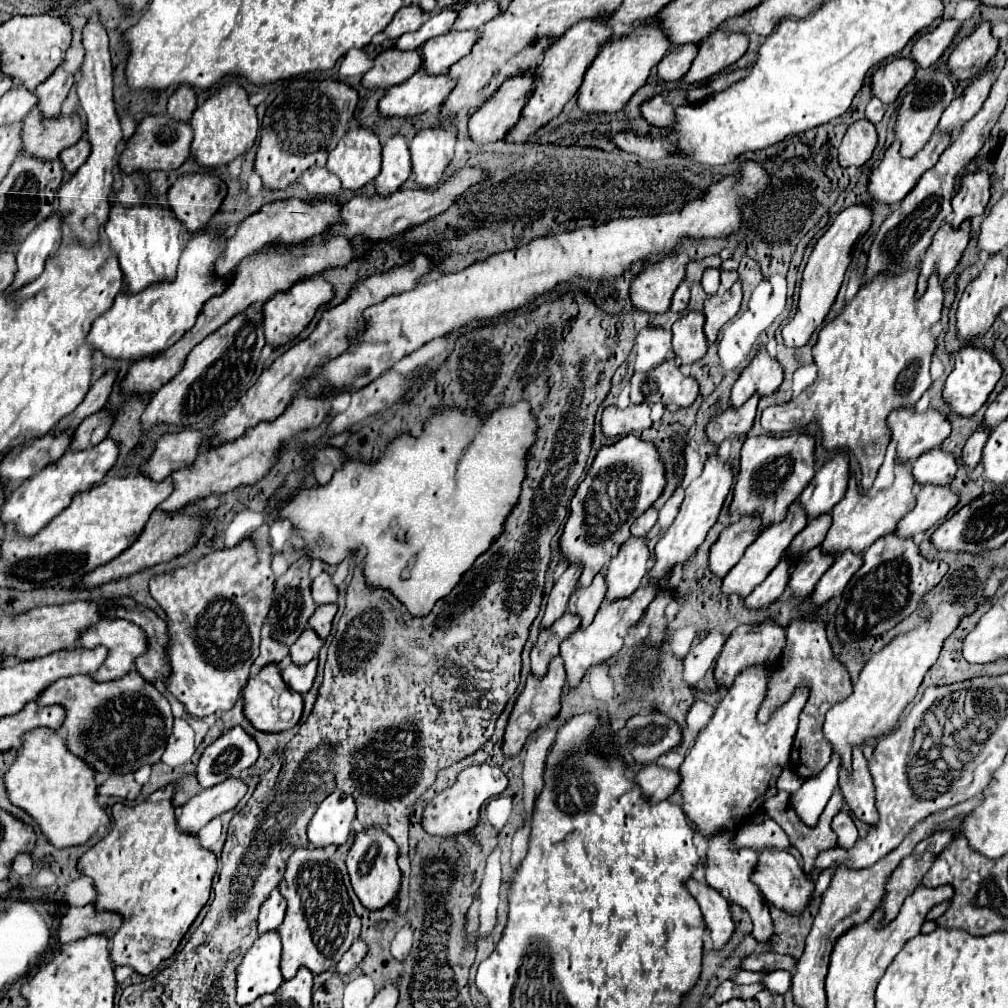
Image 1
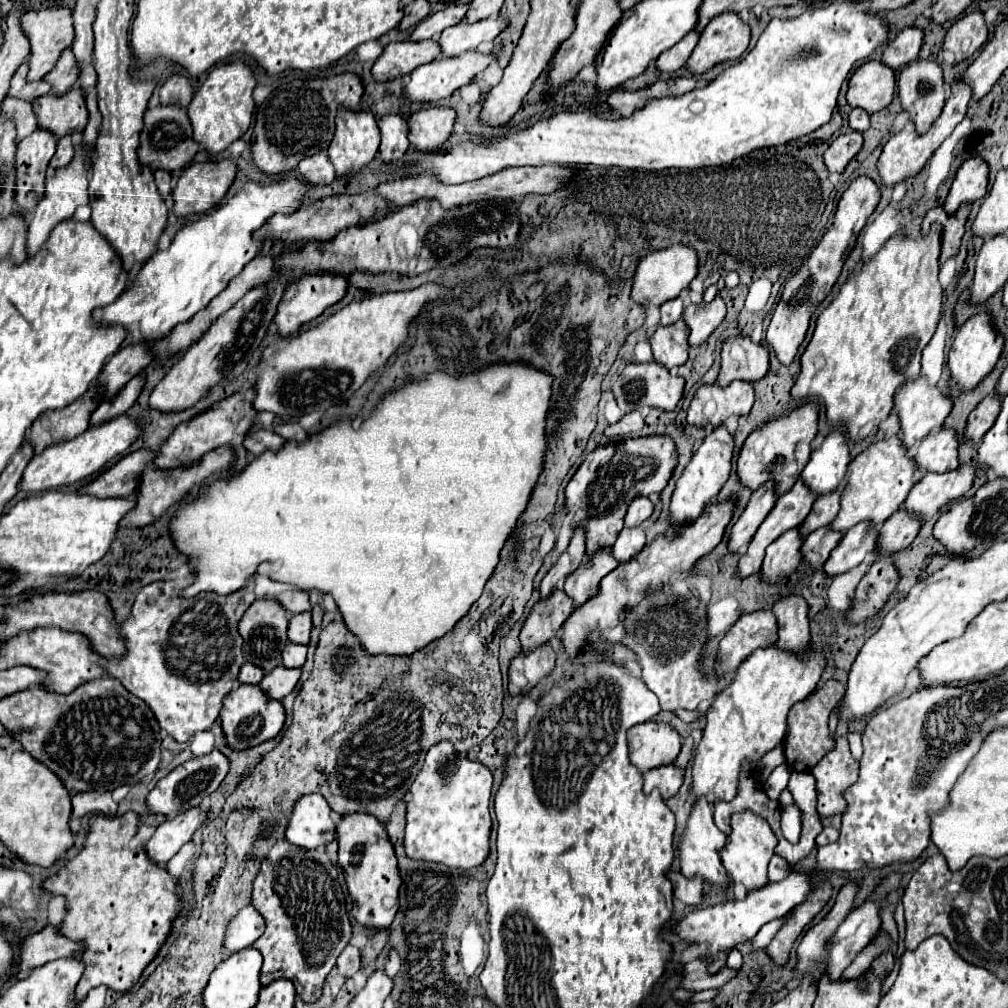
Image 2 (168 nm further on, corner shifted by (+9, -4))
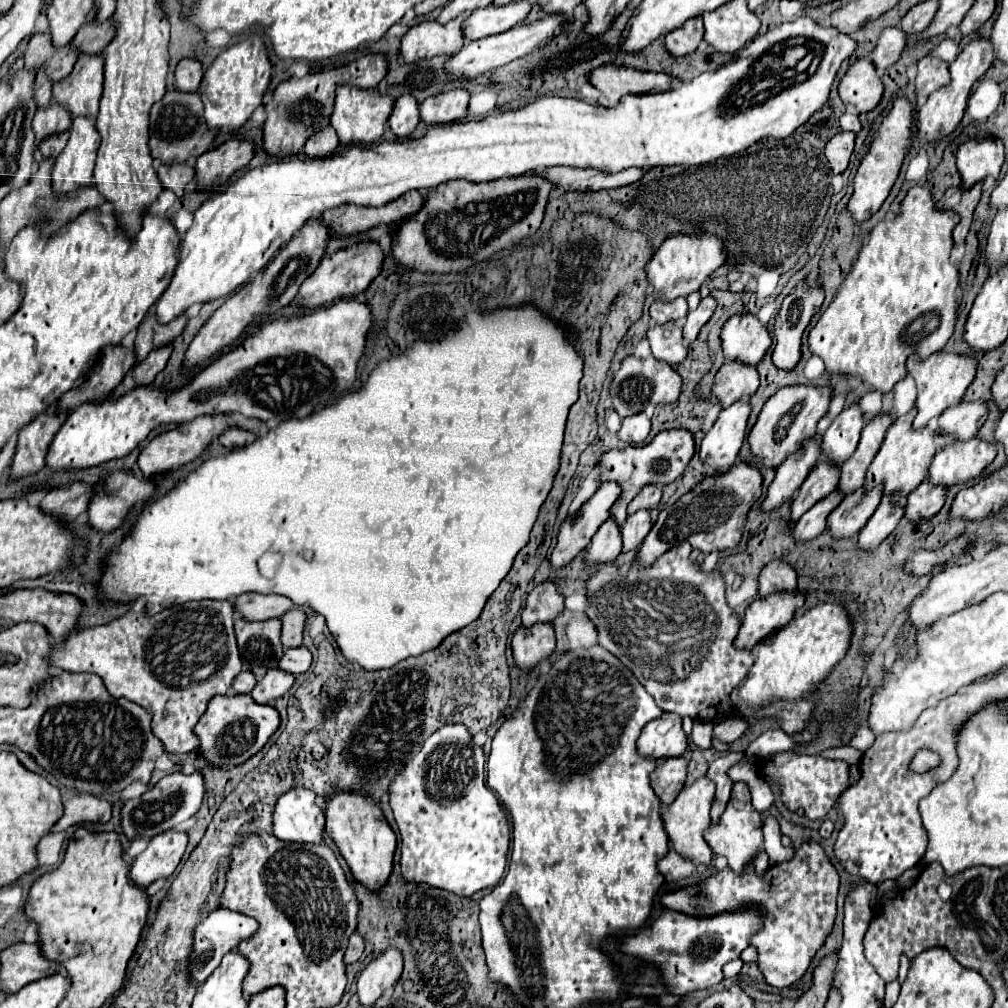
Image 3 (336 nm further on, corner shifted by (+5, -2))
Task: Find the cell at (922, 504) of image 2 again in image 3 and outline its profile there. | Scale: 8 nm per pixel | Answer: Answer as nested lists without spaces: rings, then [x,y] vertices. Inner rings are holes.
[[[977,436],[967,442],[953,440],[935,454],[929,468],[929,480],[945,486],[953,486],[959,480],[971,480],[979,476],[995,456],[995,444],[987,444]]]

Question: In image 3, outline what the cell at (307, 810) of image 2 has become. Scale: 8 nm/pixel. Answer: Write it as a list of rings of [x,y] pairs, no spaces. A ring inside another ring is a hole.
[[[291,788],[283,796],[279,796],[275,810],[273,810],[271,834],[283,842],[313,842],[313,844],[321,842],[323,828],[325,828],[325,816],[323,816],[323,808],[319,808],[315,798],[317,794],[307,788]]]

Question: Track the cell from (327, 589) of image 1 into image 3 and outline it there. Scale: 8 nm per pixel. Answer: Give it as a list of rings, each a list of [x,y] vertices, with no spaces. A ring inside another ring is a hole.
[[[247,594],[233,598],[233,608],[247,622],[263,622],[283,616],[291,608],[291,600],[279,594]]]

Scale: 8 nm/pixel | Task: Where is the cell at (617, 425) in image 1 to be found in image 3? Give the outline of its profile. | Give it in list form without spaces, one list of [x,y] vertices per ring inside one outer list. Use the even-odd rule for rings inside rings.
[[[641,412],[641,414],[635,414],[635,416],[623,418],[623,426],[621,426],[621,430],[617,432],[617,436],[619,436],[619,440],[635,446],[635,444],[641,444],[641,442],[647,438],[649,430],[651,430],[651,422],[649,422],[649,418]]]

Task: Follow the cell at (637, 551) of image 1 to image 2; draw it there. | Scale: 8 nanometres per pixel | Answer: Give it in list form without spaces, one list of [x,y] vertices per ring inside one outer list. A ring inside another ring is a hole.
[[[623,528],[617,542],[611,548],[611,554],[617,562],[623,564],[623,562],[629,562],[631,558],[635,558],[643,550],[643,546],[645,546],[645,534],[641,528],[635,528],[635,530]]]

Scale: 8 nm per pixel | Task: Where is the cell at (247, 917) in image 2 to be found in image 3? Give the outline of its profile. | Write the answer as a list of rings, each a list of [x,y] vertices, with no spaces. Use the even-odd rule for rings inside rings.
[[[213,910],[205,920],[201,920],[195,926],[195,934],[193,934],[193,948],[189,954],[189,976],[191,976],[191,984],[199,986],[203,984],[211,972],[221,964],[221,958],[235,948],[235,944],[239,944],[241,938],[247,938],[255,932],[257,924],[255,920],[251,920],[249,916],[243,916],[239,912],[233,910]]]

